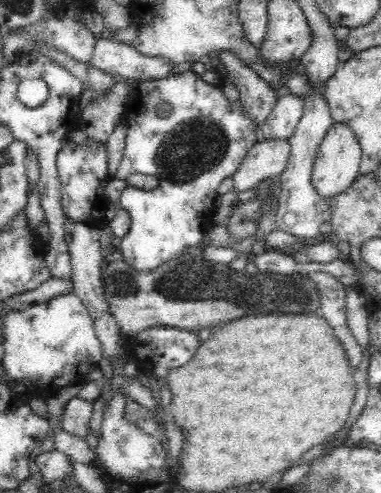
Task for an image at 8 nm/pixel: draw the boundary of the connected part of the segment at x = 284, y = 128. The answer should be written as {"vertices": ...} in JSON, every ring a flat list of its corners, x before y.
{"vertices":[[288,94,278,97,270,117,262,126,263,138,288,140,303,116,303,107,304,101,299,96]]}

